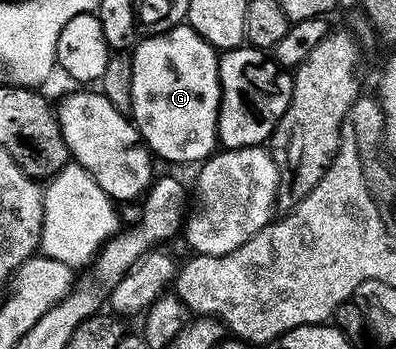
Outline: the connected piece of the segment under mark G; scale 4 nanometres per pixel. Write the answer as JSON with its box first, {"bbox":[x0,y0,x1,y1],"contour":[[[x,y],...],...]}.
{"bbox":[129,22,221,165],"contour":[[[183,22],[167,32],[154,32],[133,45],[132,62],[132,106],[129,115],[134,127],[143,138],[147,148],[155,157],[170,164],[201,165],[214,155],[219,147],[217,134],[218,108],[221,106],[221,82],[218,77],[219,53],[196,30]]]}

